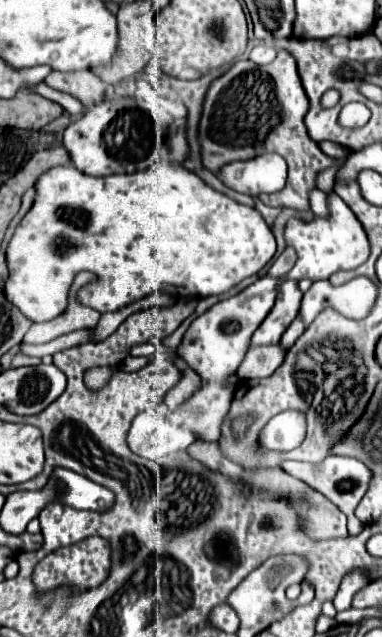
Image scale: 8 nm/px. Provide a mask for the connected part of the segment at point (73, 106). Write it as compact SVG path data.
M44 82L38 83L38 85L26 85L24 87L62 105L62 107L70 113L70 117L72 117L72 119L76 119L78 115L82 115L82 113L84 113L84 107L78 103L76 98L65 93L60 93L48 87Z

